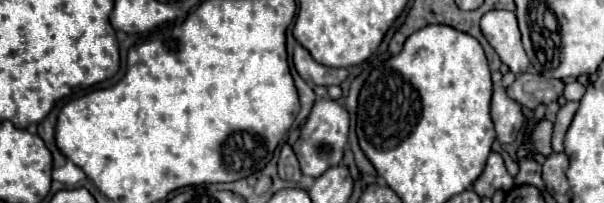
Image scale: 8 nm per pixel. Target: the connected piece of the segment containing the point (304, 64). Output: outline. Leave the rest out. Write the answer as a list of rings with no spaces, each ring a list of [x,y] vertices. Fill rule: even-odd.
[[[296,45],[292,61],[294,61],[294,67],[296,67],[298,75],[306,83],[312,83],[312,85],[324,85],[324,87],[328,87],[328,85],[340,85],[346,79],[346,75],[348,75],[346,69],[326,67],[326,65],[316,63],[312,59],[312,55],[302,45]]]

